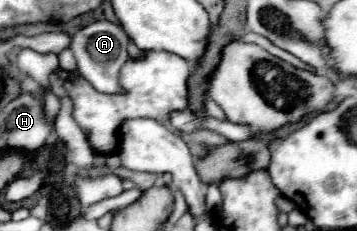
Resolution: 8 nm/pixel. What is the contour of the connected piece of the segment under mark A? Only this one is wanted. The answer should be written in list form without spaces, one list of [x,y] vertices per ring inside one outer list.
[[[95,22],[81,28],[73,36],[69,48],[77,58],[79,76],[83,76],[95,90],[105,94],[123,94],[123,88],[119,84],[119,72],[121,72],[121,62],[127,62],[127,44],[129,38],[125,36],[121,26],[111,22]]]

